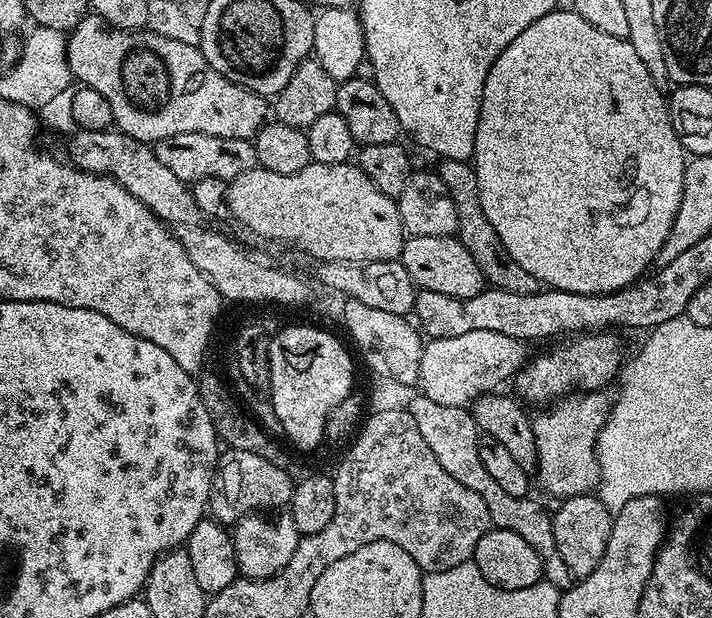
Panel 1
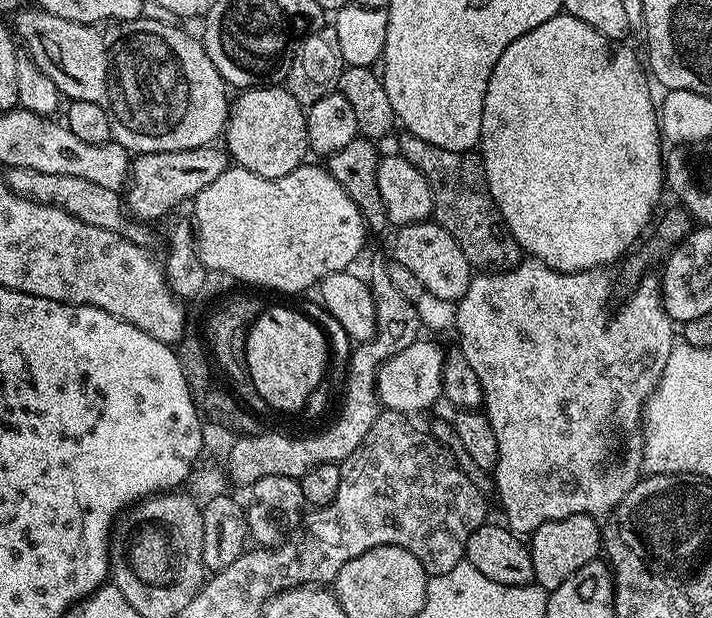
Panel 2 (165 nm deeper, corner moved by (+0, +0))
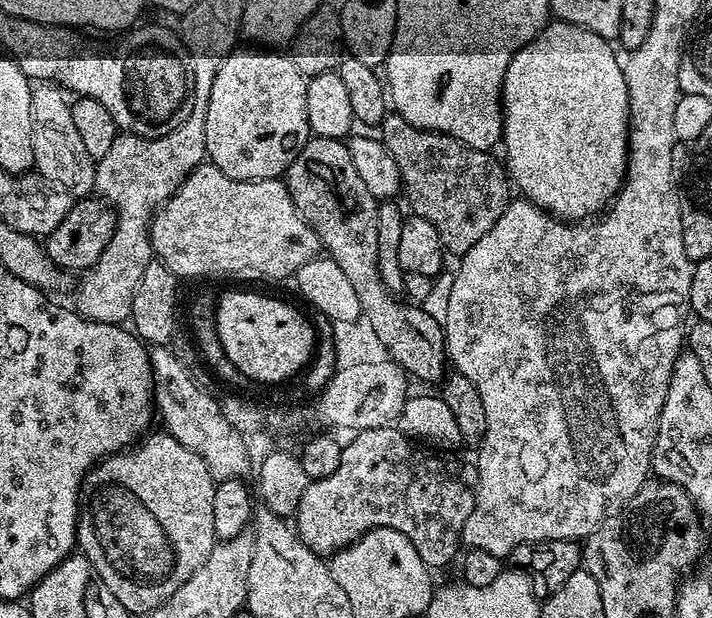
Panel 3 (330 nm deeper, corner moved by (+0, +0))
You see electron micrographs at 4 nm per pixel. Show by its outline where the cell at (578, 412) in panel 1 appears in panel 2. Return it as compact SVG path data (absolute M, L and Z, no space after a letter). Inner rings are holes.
M535 258L521 259L519 266L509 272L485 272L473 275L466 294L455 305L456 318L454 332L460 335L458 347L460 353L470 362L470 370L478 378L484 391L482 411L490 418L494 426L494 435L498 438L498 462L494 469L494 496L500 499L500 508L504 511L503 523L516 534L530 534L542 522L570 518L570 514L586 514L604 518L611 514L622 498L642 479L644 468L644 429L642 421L644 408L652 391L666 370L670 350L678 343L678 332L674 321L666 314L664 300L660 296L660 286L655 279L644 278L639 281L636 296L632 296L616 312L616 317L608 324L608 299L612 296L612 284L600 270L590 272L559 272L546 266Z

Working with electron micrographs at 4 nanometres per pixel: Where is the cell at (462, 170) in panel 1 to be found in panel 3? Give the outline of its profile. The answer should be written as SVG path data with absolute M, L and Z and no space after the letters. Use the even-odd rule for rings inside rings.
M395 114L384 117L384 121L378 125L378 139L390 150L390 155L394 157L394 162L398 162L398 170L402 181L403 191L408 192L408 200L412 203L411 211L417 216L426 218L434 230L438 230L438 238L442 238L442 246L445 253L454 254L453 257L463 256L494 222L506 210L510 199L510 177L505 165L492 157L491 151L483 152L474 150L454 138L450 138L441 132L428 132L424 128L415 128L406 118Z

